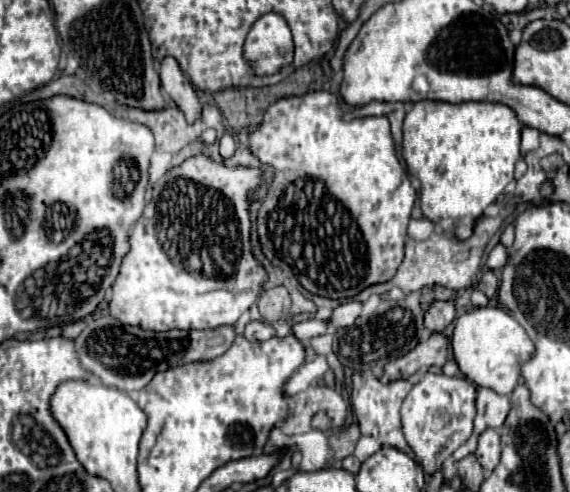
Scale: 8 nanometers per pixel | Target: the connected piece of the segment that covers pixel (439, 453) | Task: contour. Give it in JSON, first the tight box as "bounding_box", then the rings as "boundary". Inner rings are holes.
{"bounding_box":[403,373,476,473],"boundary":[[[427,373],[403,401],[403,433],[415,455],[421,459],[423,469],[433,473],[453,455],[473,433],[476,416],[476,386],[467,377],[447,377]]]}

